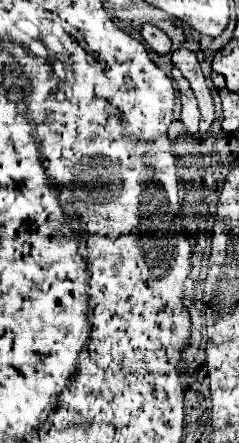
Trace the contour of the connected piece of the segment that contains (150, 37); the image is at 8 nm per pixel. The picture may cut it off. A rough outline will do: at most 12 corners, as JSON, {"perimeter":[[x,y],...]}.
{"perimeter":[[144,26],[142,38],[158,56],[172,50],[170,38],[154,26]]}

